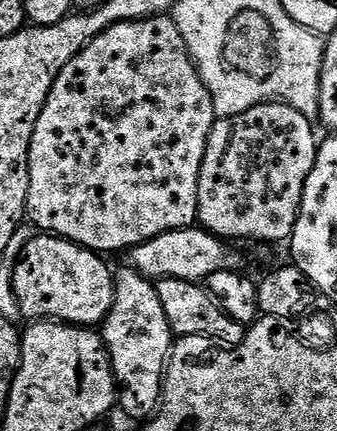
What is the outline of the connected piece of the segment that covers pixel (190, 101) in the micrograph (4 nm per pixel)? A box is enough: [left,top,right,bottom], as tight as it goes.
[27,16,217,252]

